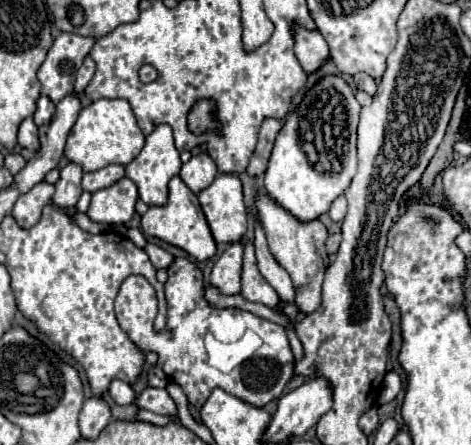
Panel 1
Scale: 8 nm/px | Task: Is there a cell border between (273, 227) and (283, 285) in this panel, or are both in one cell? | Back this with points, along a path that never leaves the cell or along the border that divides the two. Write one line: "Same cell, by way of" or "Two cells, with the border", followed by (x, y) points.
Two cells, with the border (257, 221), (260, 221), (262, 225), (262, 230), (266, 235), (268, 248), (272, 256), (274, 256), (276, 262), (286, 270), (292, 279), (295, 301)

